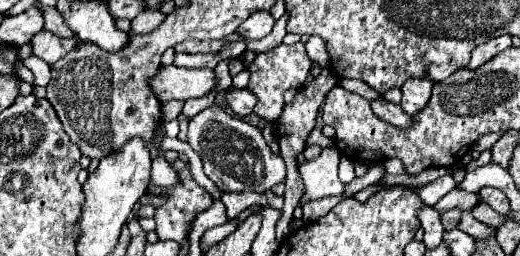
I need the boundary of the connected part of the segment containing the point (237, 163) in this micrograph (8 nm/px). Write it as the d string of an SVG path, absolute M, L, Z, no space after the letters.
M212 105L190 119L188 131L190 147L200 155L204 173L220 191L256 191L264 193L278 183L286 181L284 159L270 151L262 131L254 125L232 117L224 109Z

